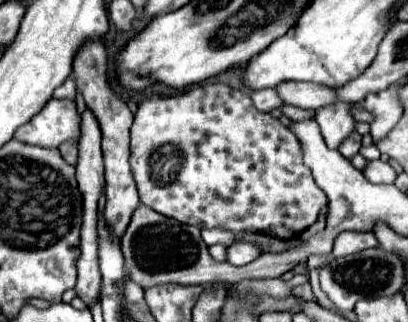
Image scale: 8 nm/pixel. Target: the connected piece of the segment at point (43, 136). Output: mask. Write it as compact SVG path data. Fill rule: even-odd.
M50 99L30 123L18 127L16 139L38 147L58 147L68 139L78 139L78 123L74 101Z

